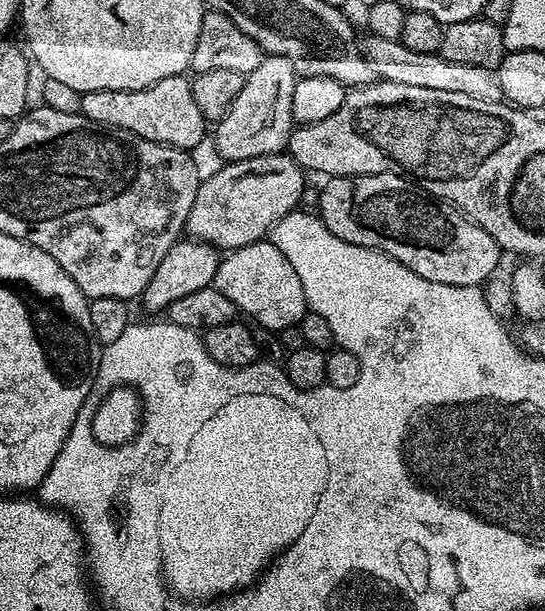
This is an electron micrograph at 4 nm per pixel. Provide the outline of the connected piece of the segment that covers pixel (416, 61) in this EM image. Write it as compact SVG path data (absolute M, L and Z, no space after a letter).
M368 34L362 40L362 51L376 71L380 80L398 82L402 86L422 86L425 90L450 90L450 94L470 94L470 98L482 98L486 102L501 102L504 95L495 71L478 66L466 66L460 62L450 62L444 56L431 52L418 54L399 40L387 40Z

